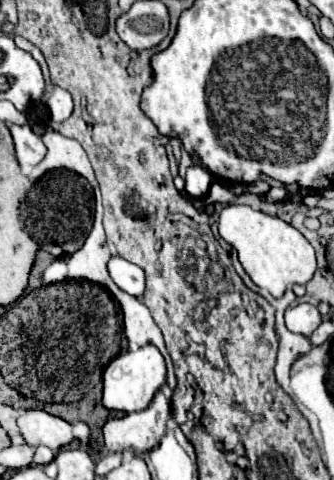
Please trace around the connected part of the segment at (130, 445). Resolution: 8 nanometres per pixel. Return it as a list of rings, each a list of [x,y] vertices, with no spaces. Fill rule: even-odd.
[[[158,391],[146,409],[128,413],[128,415],[124,415],[122,419],[110,419],[110,421],[104,425],[104,445],[106,445],[106,449],[108,449],[110,453],[124,451],[124,449],[134,449],[136,453],[150,451],[150,449],[156,447],[156,445],[160,443],[160,439],[164,437],[168,419],[170,419],[170,401],[166,399],[166,395],[164,395],[162,391]]]

